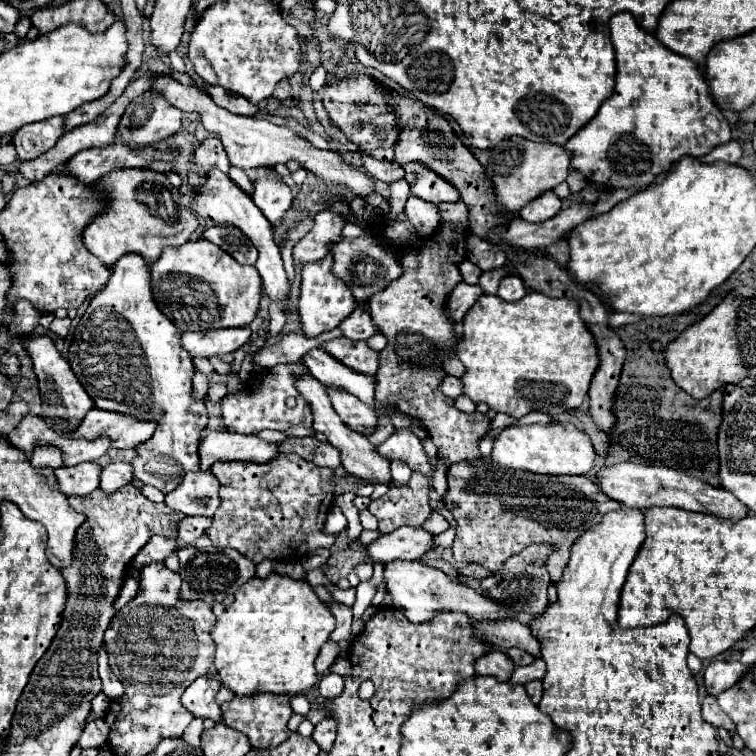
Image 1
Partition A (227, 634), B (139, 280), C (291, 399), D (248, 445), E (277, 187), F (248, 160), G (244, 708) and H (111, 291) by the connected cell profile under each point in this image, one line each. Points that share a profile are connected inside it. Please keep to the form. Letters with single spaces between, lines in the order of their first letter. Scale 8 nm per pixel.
A
B H
C
D
E
F
G

